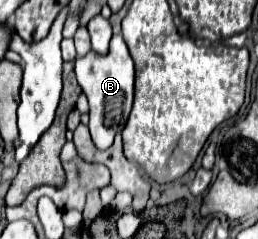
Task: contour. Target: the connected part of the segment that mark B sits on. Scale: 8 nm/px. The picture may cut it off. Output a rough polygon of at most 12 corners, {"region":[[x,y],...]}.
{"region":[[123,37],[107,55],[75,61],[99,149],[113,143],[133,105],[135,71]]}

